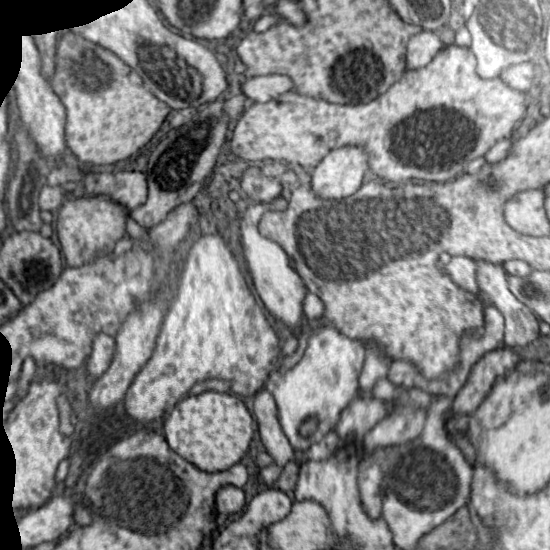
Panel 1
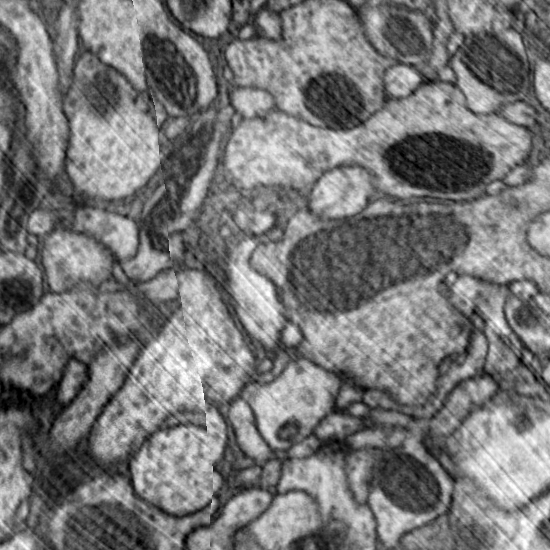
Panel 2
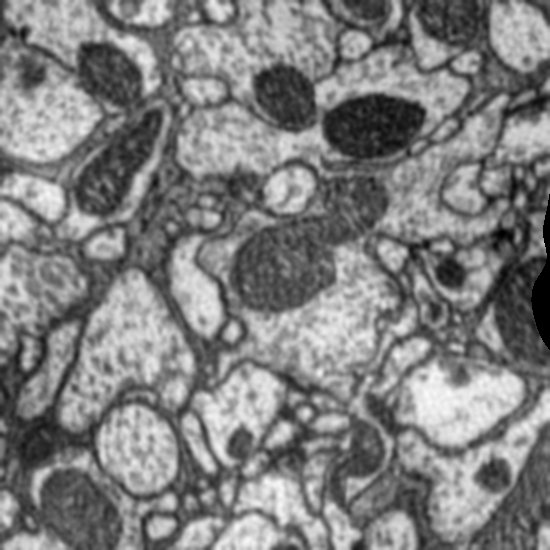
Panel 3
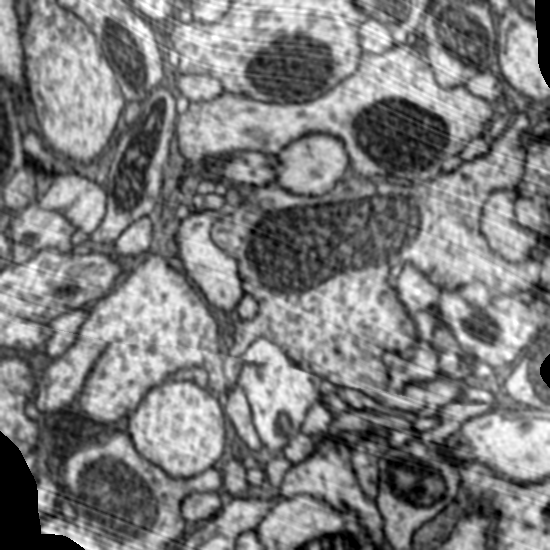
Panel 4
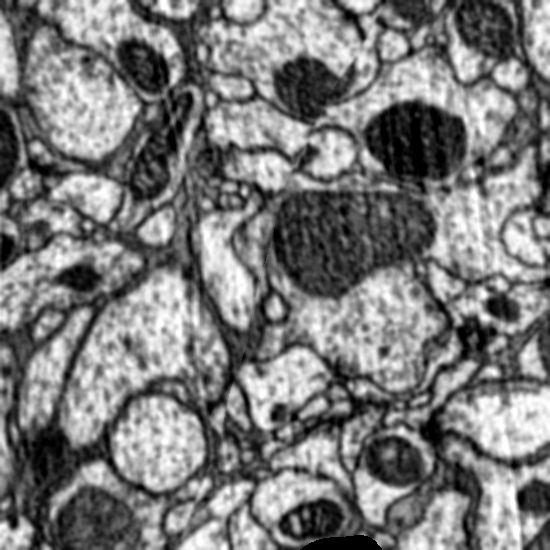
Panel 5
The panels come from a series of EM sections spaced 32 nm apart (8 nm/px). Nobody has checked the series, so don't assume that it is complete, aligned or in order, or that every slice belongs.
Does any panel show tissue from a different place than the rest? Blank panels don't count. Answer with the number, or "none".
none

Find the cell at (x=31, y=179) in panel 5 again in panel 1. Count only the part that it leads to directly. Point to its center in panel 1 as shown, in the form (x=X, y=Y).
(x=51, y=198)

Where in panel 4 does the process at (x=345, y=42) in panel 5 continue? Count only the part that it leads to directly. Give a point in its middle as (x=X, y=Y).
(x=285, y=42)

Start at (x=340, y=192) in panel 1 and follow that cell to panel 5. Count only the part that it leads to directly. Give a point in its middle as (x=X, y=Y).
(x=333, y=151)

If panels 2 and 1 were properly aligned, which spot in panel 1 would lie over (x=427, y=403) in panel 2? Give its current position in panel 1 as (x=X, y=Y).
(x=452, y=378)

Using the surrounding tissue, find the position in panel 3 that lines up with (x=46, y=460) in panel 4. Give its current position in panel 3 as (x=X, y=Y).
(x=14, y=475)

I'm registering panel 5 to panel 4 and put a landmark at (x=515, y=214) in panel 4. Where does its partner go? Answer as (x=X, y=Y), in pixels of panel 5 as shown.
(x=534, y=229)

